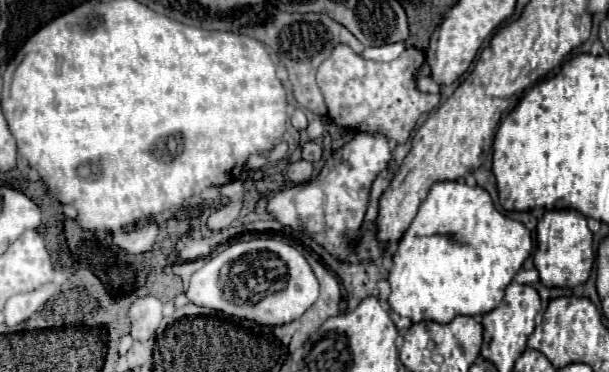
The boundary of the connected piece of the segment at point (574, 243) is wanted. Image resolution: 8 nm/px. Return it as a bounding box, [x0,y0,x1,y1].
[535,210,593,288]

